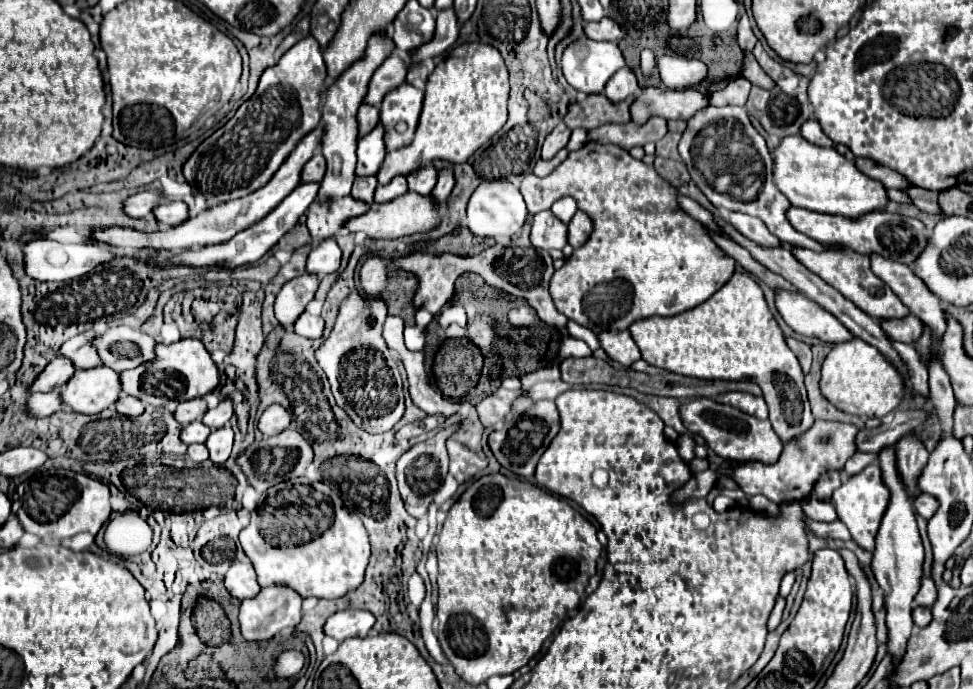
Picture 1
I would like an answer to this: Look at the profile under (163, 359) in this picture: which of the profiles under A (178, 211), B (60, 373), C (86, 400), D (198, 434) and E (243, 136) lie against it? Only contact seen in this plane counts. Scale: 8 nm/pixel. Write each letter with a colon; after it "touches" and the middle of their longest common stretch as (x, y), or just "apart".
A: apart
B: apart
C: touches (120, 383)
D: apart
E: apart

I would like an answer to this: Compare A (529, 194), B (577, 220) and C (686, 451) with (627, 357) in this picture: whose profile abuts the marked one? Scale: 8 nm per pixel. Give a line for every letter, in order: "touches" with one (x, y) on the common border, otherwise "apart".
A: touches (612, 329)
B: apart
C: apart

